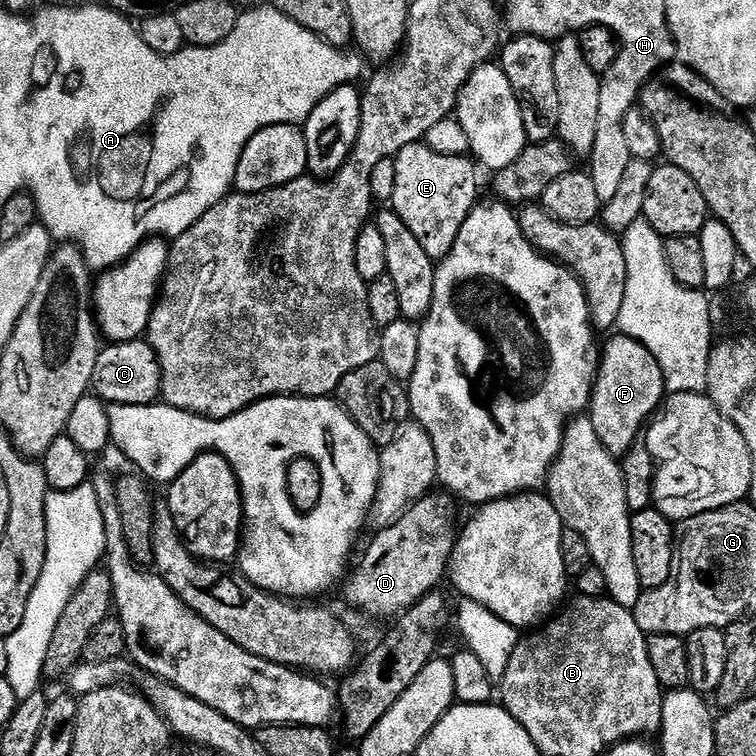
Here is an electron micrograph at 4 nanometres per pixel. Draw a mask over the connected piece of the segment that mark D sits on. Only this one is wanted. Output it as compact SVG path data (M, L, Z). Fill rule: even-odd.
M451 495L422 497L402 517L388 527L377 531L372 545L364 552L360 565L343 585L344 596L352 608L373 616L376 620L399 618L410 611L424 596L440 588L448 563L458 539L458 524L452 521ZM348 584L348 585L347 585Z

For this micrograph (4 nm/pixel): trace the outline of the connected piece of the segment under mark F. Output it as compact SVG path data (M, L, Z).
M616 334L608 345L605 343L590 405L590 419L604 449L617 458L631 452L641 439L642 429L653 419L665 396L662 366L658 366L654 354L650 354L642 342Z

